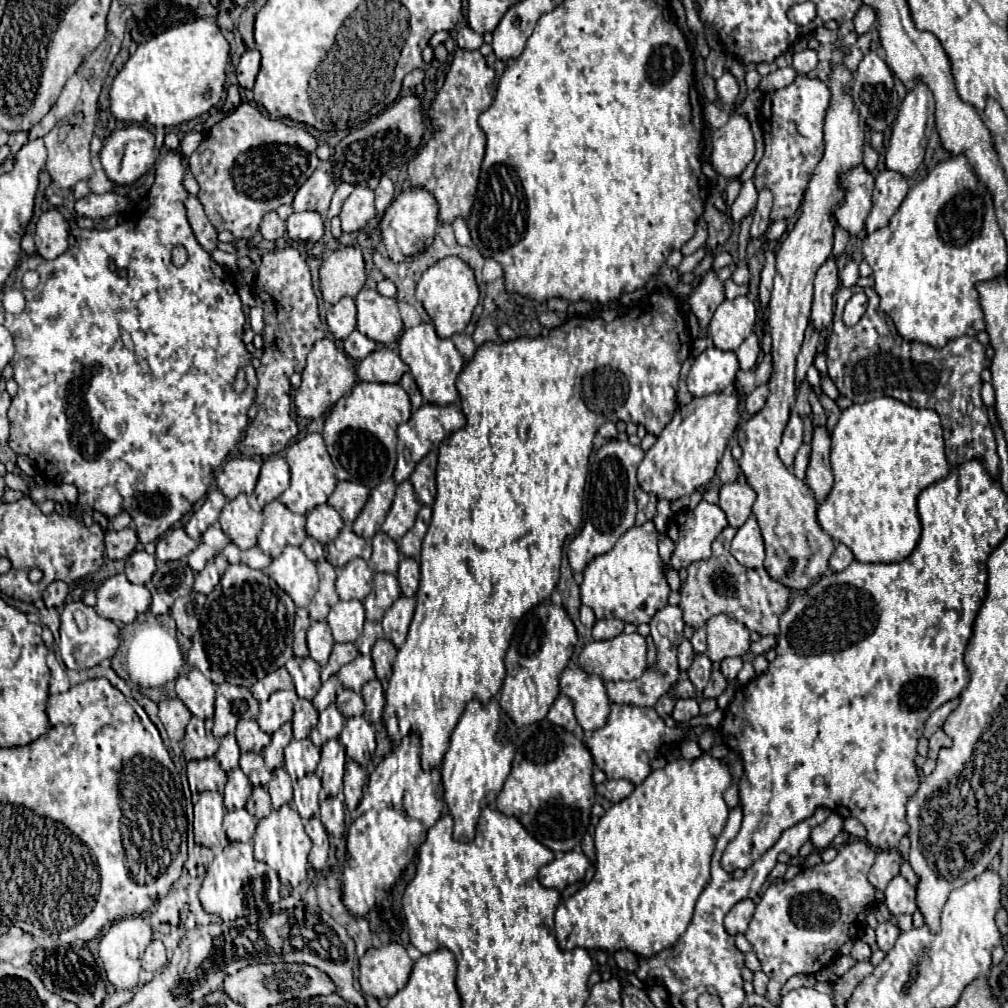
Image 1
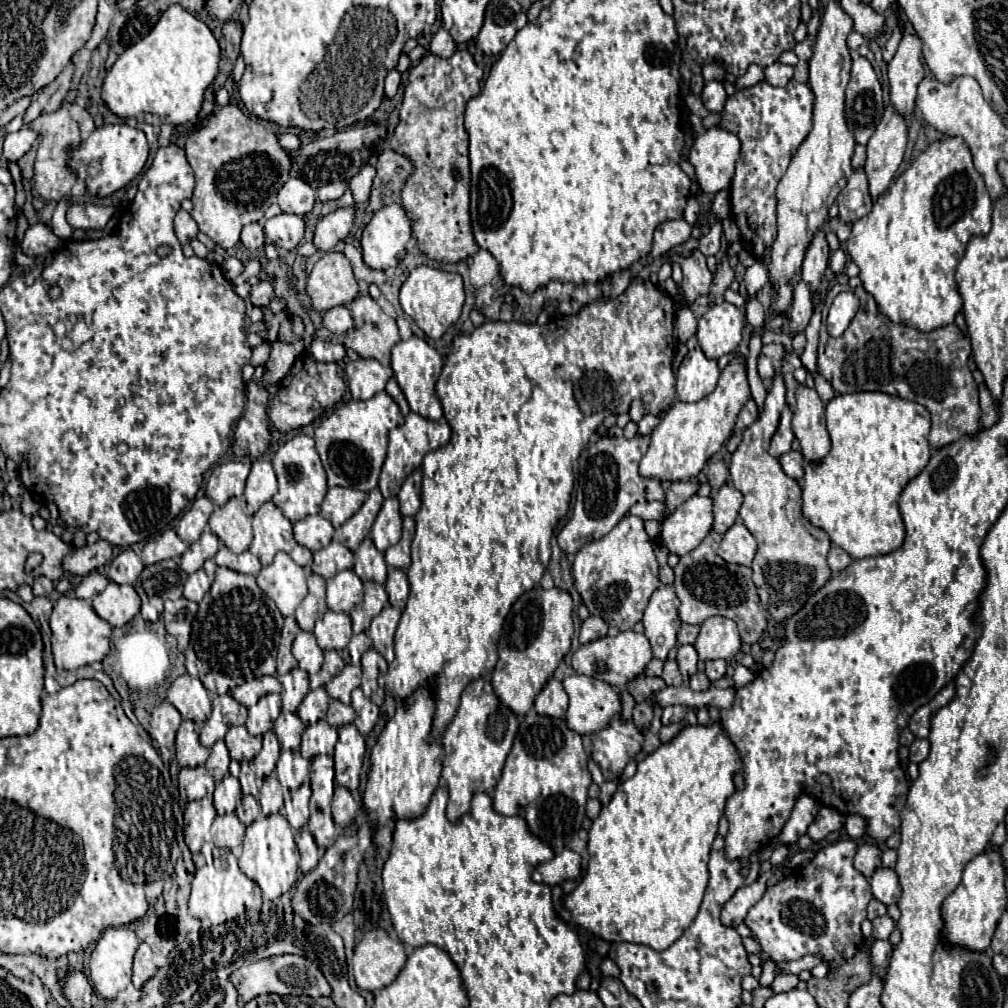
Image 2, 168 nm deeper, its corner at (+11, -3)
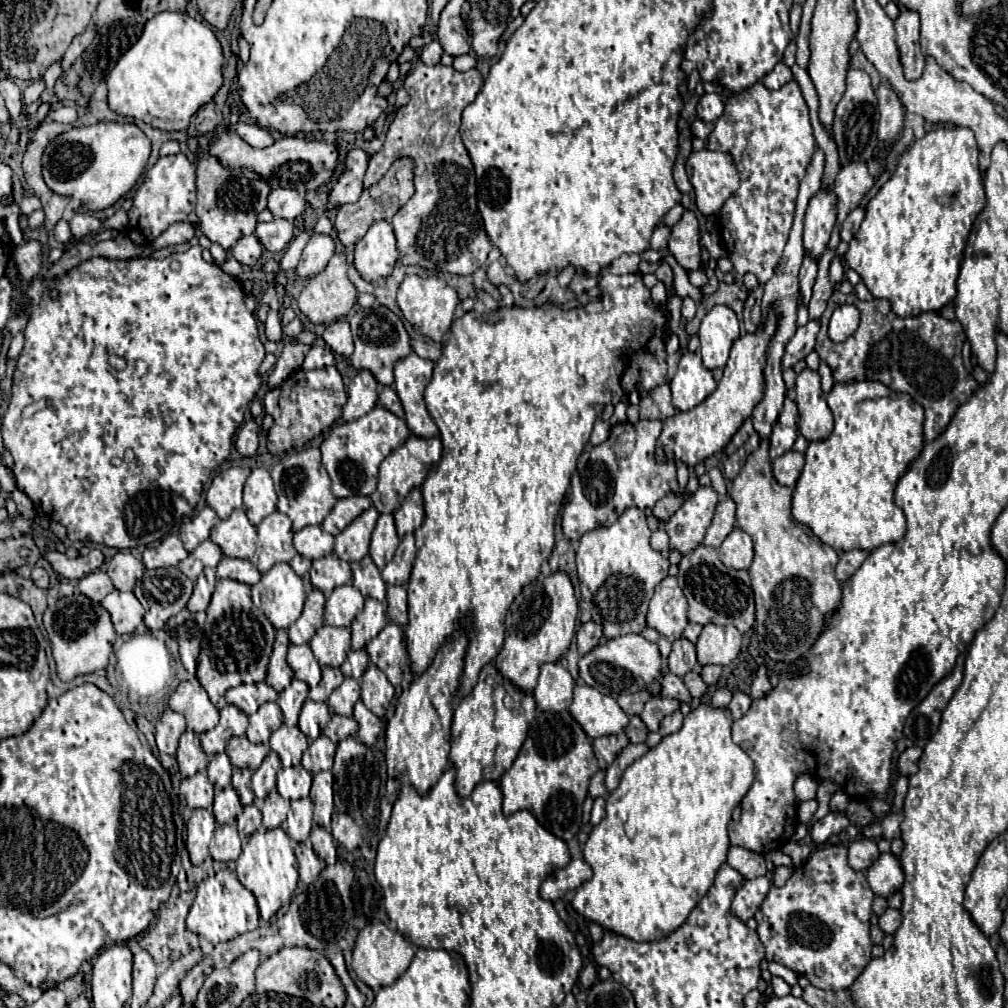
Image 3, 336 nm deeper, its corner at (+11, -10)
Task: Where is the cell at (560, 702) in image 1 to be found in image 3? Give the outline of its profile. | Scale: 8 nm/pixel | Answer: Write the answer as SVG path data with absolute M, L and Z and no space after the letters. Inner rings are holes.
M562 661L544 663L540 669L540 679L534 689L534 699L538 709L560 713L566 711L572 703L574 679Z

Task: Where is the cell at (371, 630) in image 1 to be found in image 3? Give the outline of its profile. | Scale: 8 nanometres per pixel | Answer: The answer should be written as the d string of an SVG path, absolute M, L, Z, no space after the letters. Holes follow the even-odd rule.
M364 649L362 651L350 651L348 653L348 660L341 665L340 670L345 677L352 676L354 679L360 679L362 673L366 671L368 663L370 663L370 659L368 659L368 653Z

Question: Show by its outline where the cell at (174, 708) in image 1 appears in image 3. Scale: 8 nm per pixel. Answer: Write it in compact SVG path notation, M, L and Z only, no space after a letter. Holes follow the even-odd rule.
M166 709L156 723L156 743L158 743L160 753L176 755L178 739L184 733L184 729L186 729L184 717L176 715L176 711L172 709Z

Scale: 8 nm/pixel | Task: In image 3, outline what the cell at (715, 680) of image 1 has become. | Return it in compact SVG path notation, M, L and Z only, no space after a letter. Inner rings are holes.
M690 671L690 673L684 675L682 679L684 679L684 683L686 683L686 687L690 689L690 693L692 693L694 699L698 699L698 697L702 697L702 695L706 693L706 683L700 679L700 675L698 675L696 671Z

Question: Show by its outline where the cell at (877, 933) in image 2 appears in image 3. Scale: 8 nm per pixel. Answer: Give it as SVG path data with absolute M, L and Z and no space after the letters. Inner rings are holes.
M888 907L888 909L882 913L882 917L878 919L878 921L880 921L880 929L882 929L884 933L894 933L894 931L898 929L898 925L900 925L900 919L902 919L900 909Z

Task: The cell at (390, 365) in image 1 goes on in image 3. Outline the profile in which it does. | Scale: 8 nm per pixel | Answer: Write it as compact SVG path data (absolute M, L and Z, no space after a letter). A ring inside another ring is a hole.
M360 371L348 385L348 401L342 407L342 419L352 421L366 415L378 401L378 381L370 371Z

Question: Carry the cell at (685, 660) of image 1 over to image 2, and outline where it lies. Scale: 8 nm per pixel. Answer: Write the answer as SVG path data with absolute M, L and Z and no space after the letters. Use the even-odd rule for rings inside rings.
M666 660L664 662L664 672L662 672L662 678L668 686L680 686L682 684L682 676L678 672L678 664L676 660Z

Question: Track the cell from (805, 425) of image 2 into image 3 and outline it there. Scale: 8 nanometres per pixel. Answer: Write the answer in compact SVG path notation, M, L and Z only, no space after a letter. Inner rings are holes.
M806 367L796 377L796 405L800 413L800 433L808 441L826 439L834 427L834 419L826 403L826 393L820 387L818 371Z

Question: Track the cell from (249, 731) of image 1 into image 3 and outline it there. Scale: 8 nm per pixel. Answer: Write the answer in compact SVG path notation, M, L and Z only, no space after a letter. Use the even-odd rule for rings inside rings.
M242 735L242 737L230 739L226 753L228 753L234 767L256 771L260 767L260 763L264 761L264 757L270 753L270 747L268 745L254 745Z

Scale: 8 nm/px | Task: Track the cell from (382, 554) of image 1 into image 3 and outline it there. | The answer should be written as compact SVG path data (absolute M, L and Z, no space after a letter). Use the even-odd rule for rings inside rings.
M364 557L362 561L350 563L352 567L352 585L364 595L372 599L380 599L380 603L386 601L386 583L374 565L370 557Z

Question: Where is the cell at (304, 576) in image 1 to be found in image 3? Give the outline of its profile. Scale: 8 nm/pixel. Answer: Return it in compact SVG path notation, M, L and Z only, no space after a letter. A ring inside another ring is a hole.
M288 563L274 565L252 585L254 605L268 617L274 629L288 629L300 617L304 599L304 583Z

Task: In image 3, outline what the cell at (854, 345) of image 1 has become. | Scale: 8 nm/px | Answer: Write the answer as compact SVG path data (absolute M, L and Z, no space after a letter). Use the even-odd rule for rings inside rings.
M834 291L820 323L816 351L820 359L830 365L834 381L846 383L854 379L874 379L894 391L908 393L924 407L926 441L934 441L946 429L956 409L978 389L976 379L964 367L962 343L966 335L958 321L948 321L932 311L920 313L918 317L898 317L886 299L860 301L854 293L842 295L840 291ZM842 303L858 307L860 325L846 341L834 343L828 337L828 325L834 309Z

